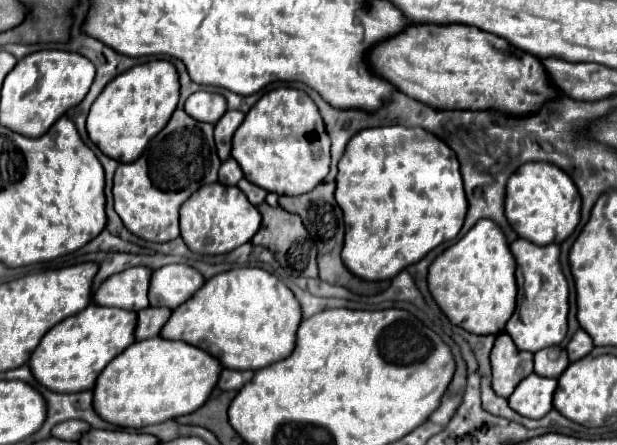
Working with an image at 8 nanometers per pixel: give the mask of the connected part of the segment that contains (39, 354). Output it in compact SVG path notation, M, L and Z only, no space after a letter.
M89 304L85 310L65 318L43 336L29 360L31 372L43 386L49 386L53 392L93 390L103 368L125 348L135 344L135 328L135 312Z

